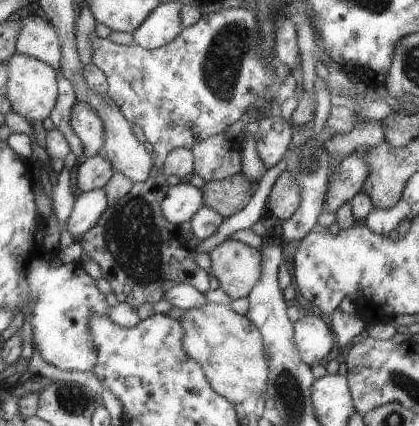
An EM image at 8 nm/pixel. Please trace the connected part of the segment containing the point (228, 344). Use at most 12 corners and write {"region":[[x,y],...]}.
{"region":[[208,302],[180,321],[187,356],[233,404],[268,385],[250,318]]}

